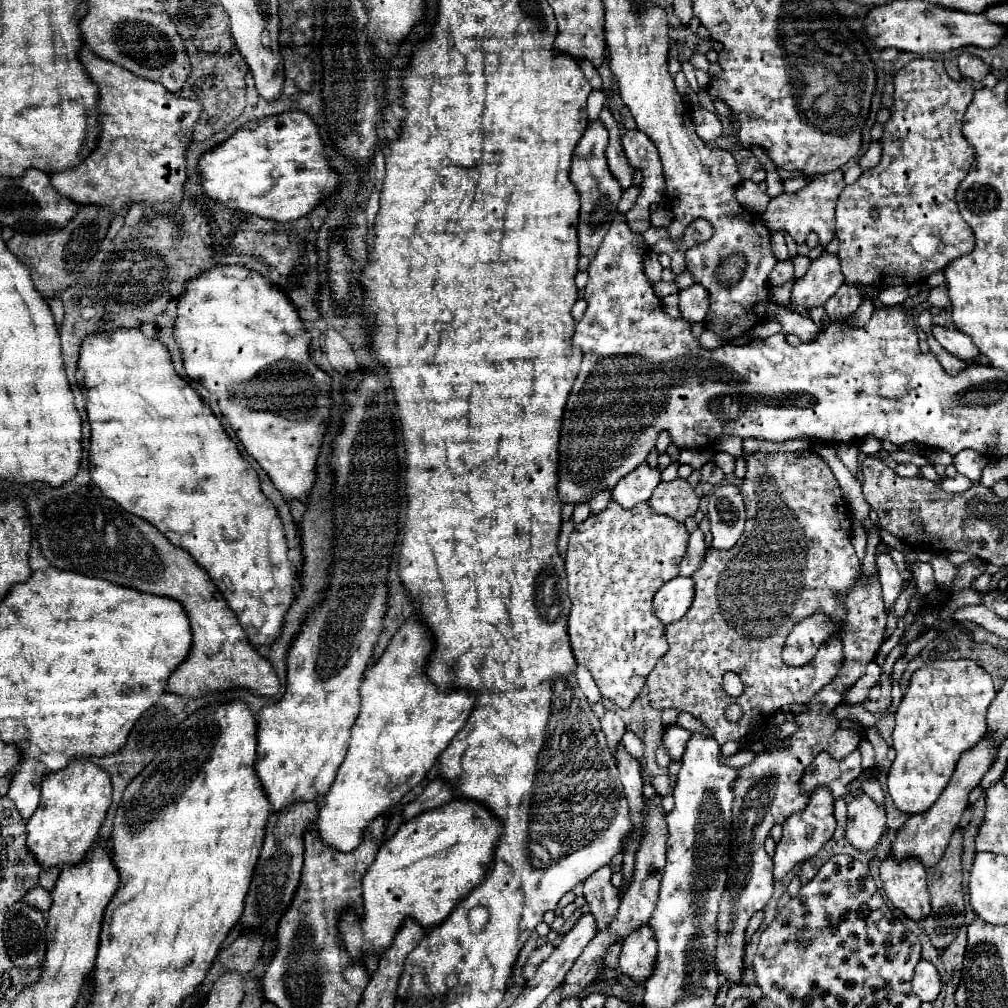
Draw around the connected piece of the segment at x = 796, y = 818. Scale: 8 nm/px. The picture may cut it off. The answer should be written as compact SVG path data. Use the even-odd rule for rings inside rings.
M814 789L812 791L812 801L808 803L808 809L804 809L804 813L796 813L792 817L788 817L788 821L784 821L784 831L782 831L782 839L776 845L776 853L774 853L774 877L782 879L796 863L806 861L810 857L814 857L822 845L834 835L836 829L836 819L834 819L834 797L830 793L830 789Z

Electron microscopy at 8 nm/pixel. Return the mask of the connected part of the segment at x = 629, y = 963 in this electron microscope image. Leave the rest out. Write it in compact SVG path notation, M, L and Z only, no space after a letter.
M642 925L640 929L632 931L622 943L620 971L628 975L634 983L644 985L654 971L656 953L658 953L658 945L654 933L648 925Z

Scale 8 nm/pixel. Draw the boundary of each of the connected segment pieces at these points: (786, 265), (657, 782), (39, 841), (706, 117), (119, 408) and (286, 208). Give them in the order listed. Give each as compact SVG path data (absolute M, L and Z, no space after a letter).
M790 259L776 263L776 267L770 273L770 285L772 287L778 287L778 285L782 285L786 281L792 281L792 279L794 279L794 267L792 267Z
M666 775L666 777L652 777L652 785L656 787L656 791L660 791L662 795L672 795L674 785L676 785L676 775Z
M88 759L72 761L64 771L42 781L42 801L26 823L26 847L42 869L78 865L96 843L106 811L112 803L112 785L106 771Z
M696 107L696 109L692 111L692 119L694 119L694 127L696 127L698 137L700 137L702 141L706 141L706 143L716 141L716 139L724 133L722 123L718 121L718 117L716 117L712 111L704 109L704 107Z
M114 329L114 331L108 331L108 333L88 335L84 339L84 343L82 343L82 349L80 349L80 363L78 363L76 377L80 379L82 389L86 393L88 421L90 421L90 427L92 427L90 455L88 455L88 463L90 465L88 467L90 467L90 475L92 475L94 485L100 487L104 497L116 501L128 513L146 519L160 533L164 533L168 537L168 541L172 541L176 547L182 547L184 551L188 551L192 555L192 559L210 575L214 585L220 589L220 593L224 595L228 607L236 613L236 617L238 617L238 621L240 621L248 641L252 641L254 647L272 645L282 635L286 611L290 609L290 605L294 601L294 583L296 583L296 577L298 577L298 565L288 559L288 545L286 545L286 535L284 535L282 519L276 517L276 507L262 493L258 473L240 455L236 443L226 435L226 431L224 431L222 423L218 421L218 417L210 411L208 405L204 405L204 401L200 399L196 389L188 381L184 381L182 377L176 375L174 365L170 361L168 349L158 339L146 337L140 329Z
M300 109L284 111L280 115L272 115L248 127L242 127L214 151L202 155L198 169L202 173L202 187L210 199L222 201L230 209L238 209L280 223L308 215L314 207L332 197L338 189L338 175L328 163L318 127L310 119L310 115L306 115Z

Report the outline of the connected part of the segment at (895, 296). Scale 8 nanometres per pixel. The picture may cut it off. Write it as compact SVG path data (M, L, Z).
M888 287L882 289L878 295L878 301L882 305L900 305L908 299L908 287Z

